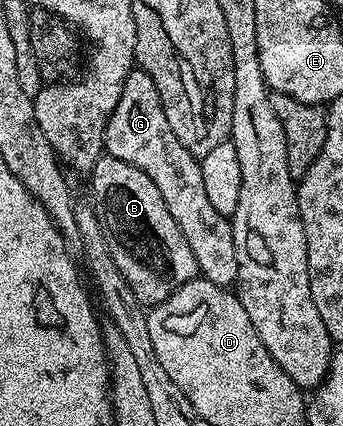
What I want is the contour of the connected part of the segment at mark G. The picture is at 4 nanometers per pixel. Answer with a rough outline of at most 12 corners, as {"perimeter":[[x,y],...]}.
{"perimeter":[[132,70],[106,155],[153,178],[199,276],[237,281],[228,217],[200,157],[169,127],[153,78]]}

